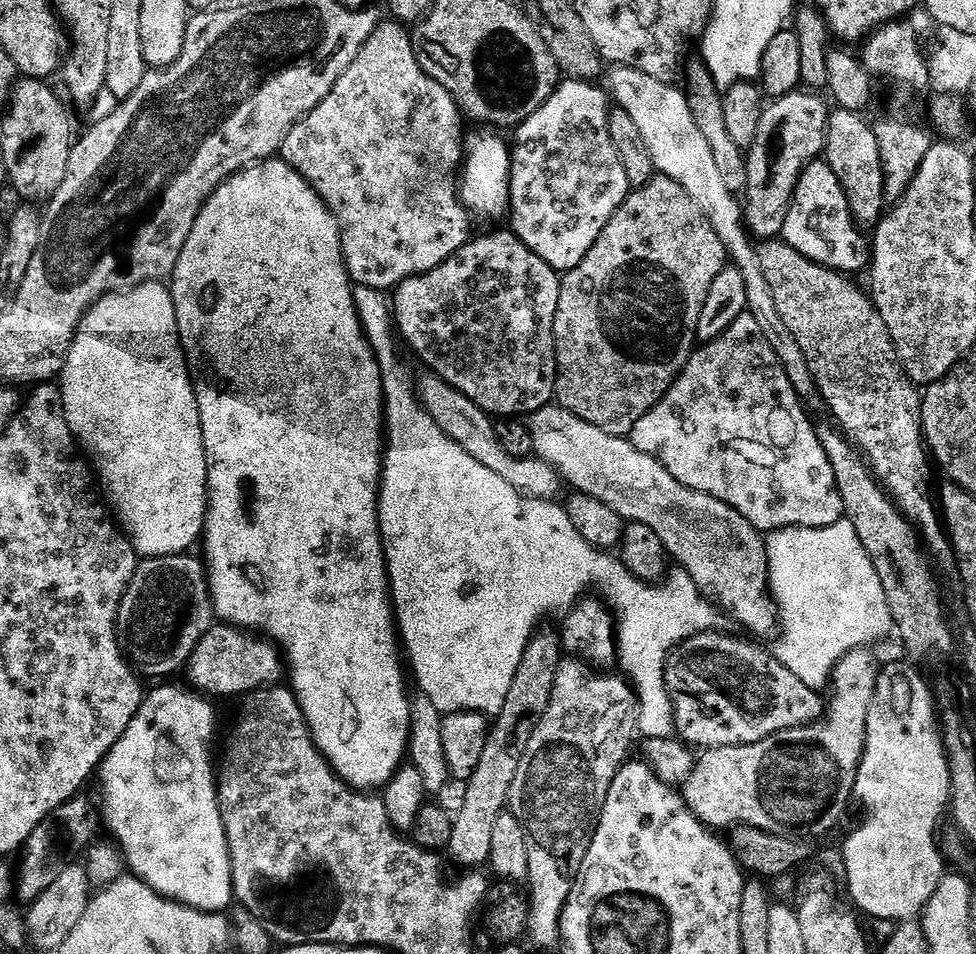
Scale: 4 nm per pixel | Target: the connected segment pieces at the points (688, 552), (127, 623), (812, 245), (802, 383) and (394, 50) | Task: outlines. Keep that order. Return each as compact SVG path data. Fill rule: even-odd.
M549 406L533 412L531 416L527 417L526 423L530 430L530 438L532 439L533 453L539 459L544 460L550 467L555 468L560 474L561 481L565 485L568 484L579 495L593 496L598 498L598 502L606 502L606 506L610 506L610 510L614 510L620 515L624 521L634 524L642 524L650 526L650 530L654 530L654 534L658 534L658 538L662 538L662 546L668 551L669 557L673 561L676 560L683 571L690 574L690 578L696 583L696 588L699 590L701 596L712 601L717 608L723 610L725 613L732 612L732 616L744 628L749 628L753 632L751 635L768 636L777 631L778 628L778 609L775 600L772 599L772 593L768 586L768 555L766 554L766 540L760 531L754 526L750 526L750 522L746 522L746 518L742 518L742 514L738 514L738 510L734 510L730 506L726 506L726 502L718 502L718 498L714 498L710 494L702 494L698 490L690 490L686 486L682 486L682 482L678 482L678 478L674 478L674 474L670 474L670 470L666 470L666 466L662 466L660 460L656 460L650 454L642 454L632 445L631 439L623 436L611 436L606 434L606 430L598 430L598 426L590 426L590 422L586 422L582 418L578 418L574 414L570 414L570 410L559 406Z
M192 554L153 556L136 565L136 573L116 615L116 635L133 669L148 676L172 676L187 665L202 634L214 623L208 573Z
M823 158L810 162L810 166L802 170L802 178L798 178L798 186L786 214L782 239L798 250L798 254L810 258L810 262L833 268L835 272L856 274L852 272L860 272L863 268L865 271L872 258L869 237L856 227L842 182L838 182L834 170L830 170L827 160Z
M616 66L611 71L606 76L611 99L622 110L626 110L626 114L630 114L630 118L637 124L650 150L650 158L654 158L657 173L678 182L678 186L682 186L682 190L690 194L690 202L698 206L698 210L710 222L714 234L718 234L724 244L727 259L742 272L742 278L746 280L748 311L758 322L758 326L762 326L762 334L766 334L770 350L774 350L778 362L786 370L786 378L790 378L790 386L794 386L801 401L806 402L809 409L823 409L824 400L816 388L814 374L810 374L810 366L806 366L806 354L802 354L802 346L794 342L794 334L786 330L786 322L782 322L782 314L778 314L774 306L774 294L762 274L759 253L744 225L741 201L735 193L727 189L710 150L710 142L706 142L702 130L698 130L698 122L694 122L694 114L690 114L687 95L681 89L679 92L675 83L650 78L640 70Z
M382 22L376 27L374 34L370 34L366 46L362 46L358 58L354 58L354 62L342 74L342 78L338 78L334 90L330 90L330 94L326 94L324 101L314 110L307 112L290 130L290 134L286 134L278 153L279 159L289 164L298 174L302 174L302 178L319 194L324 205L330 210L330 214L338 222L344 264L348 267L349 280L353 285L362 288L377 288L383 293L394 290L402 282L420 276L423 272L442 266L442 262L446 262L446 258L450 258L463 244L467 244L473 235L471 224L473 221L458 195L458 169L461 167L462 157L466 152L465 117L454 97L441 84L434 82L434 78L430 78L426 70L422 70L414 54L409 29L403 23L391 23Z

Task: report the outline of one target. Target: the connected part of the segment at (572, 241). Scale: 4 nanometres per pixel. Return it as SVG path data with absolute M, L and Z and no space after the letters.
M565 79L543 106L515 129L516 144L514 140L510 148L510 231L561 274L582 262L630 191L622 158L610 138L609 93L595 87L592 82Z

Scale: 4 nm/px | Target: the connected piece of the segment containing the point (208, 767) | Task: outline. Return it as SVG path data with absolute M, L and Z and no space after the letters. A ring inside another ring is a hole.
M156 688L147 693L146 699L141 704L138 714L126 726L126 734L118 738L118 742L106 754L106 758L98 769L98 780L104 787L104 808L102 804L102 828L115 843L120 845L120 852L124 855L127 871L136 879L144 881L160 896L167 900L175 900L188 908L197 908L200 912L223 913L228 903L233 903L232 867L230 866L230 850L224 829L224 819L220 813L220 794L218 791L218 772L212 768L212 735L216 732L216 712L212 709L213 701L197 694L195 691L184 688Z

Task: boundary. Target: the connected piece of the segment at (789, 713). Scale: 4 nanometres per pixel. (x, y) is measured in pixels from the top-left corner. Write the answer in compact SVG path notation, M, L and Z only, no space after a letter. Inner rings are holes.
M720 631L700 632L697 636L692 636L689 640L684 640L673 652L668 653L668 665L664 668L664 682L668 685L668 699L672 701L672 713L676 716L675 731L678 733L679 739L683 740L685 744L695 746L700 750L717 748L718 746L753 744L754 742L762 742L762 738L773 736L782 730L802 728L806 724L815 724L817 720L823 717L826 711L826 704L817 689L806 686L806 682L794 678L794 674L790 674L790 670L786 670L786 666L782 666L782 662L776 659L775 655L769 649L767 652L766 649L759 648L756 644L751 644L751 642L756 643L751 639L748 639L749 641L739 640L736 636L727 636L726 633Z

